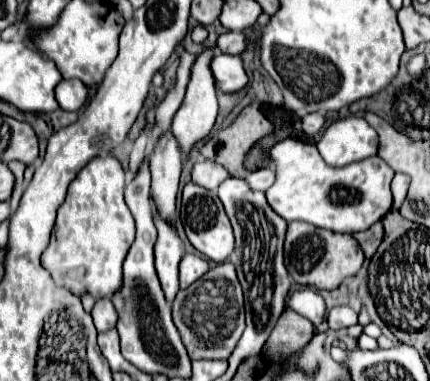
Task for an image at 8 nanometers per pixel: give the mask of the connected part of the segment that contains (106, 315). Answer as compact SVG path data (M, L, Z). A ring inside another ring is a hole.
M97 300L91 316L93 316L93 322L95 322L97 332L107 332L107 330L115 328L115 324L119 320L117 310L111 304L111 300Z

